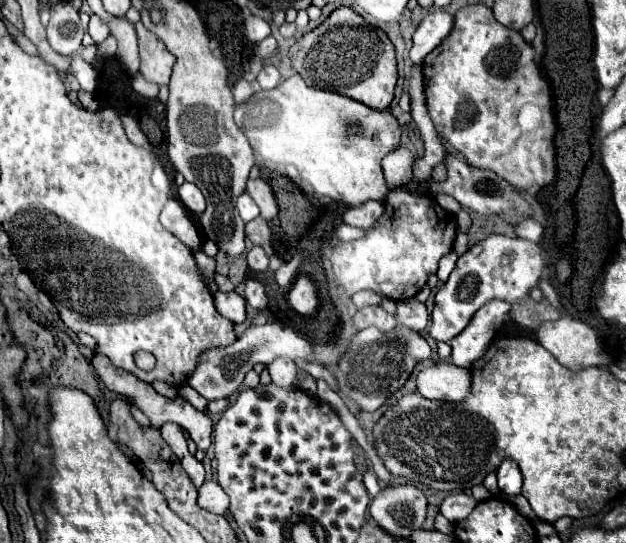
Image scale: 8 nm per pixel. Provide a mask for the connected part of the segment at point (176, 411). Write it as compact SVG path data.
M96 353L96 355L92 357L92 367L96 369L96 375L102 379L102 383L104 383L110 391L114 391L114 393L118 393L118 395L124 395L126 399L134 401L134 405L150 419L152 425L160 427L160 425L166 423L166 421L178 423L180 427L184 427L184 429L188 431L190 439L196 443L198 449L206 451L206 449L210 447L210 443L212 443L212 419L210 419L210 415L208 415L206 411L194 409L194 407L192 407L188 401L184 401L182 397L174 397L174 399L162 397L160 393L154 391L152 385L140 381L138 377L134 377L132 373L128 373L128 371L124 371L124 369L120 369L120 367L114 367L114 365L110 363L110 359L108 359L106 355L102 355L102 353Z

